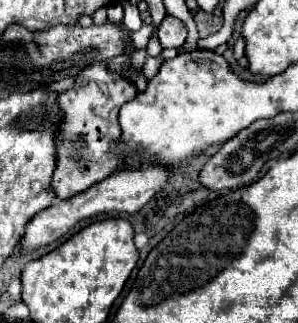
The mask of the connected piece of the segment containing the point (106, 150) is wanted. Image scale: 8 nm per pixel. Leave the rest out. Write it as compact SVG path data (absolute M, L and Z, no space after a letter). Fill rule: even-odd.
M107 62L91 64L75 76L73 88L59 94L57 108L59 116L63 116L59 130L55 132L55 148L57 148L57 166L53 172L53 192L57 198L65 200L75 194L85 192L99 180L113 174L121 160L115 158L113 150L119 142L121 128L117 122L119 108L137 96L135 84L119 74L109 72Z

